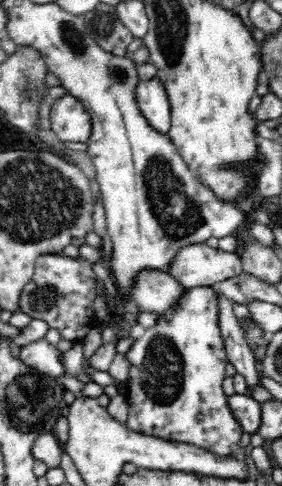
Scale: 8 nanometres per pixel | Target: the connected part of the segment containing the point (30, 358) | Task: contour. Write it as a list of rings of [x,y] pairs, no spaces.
[[[41,339],[21,347],[19,360],[37,372],[46,373],[58,379],[64,373],[64,364],[60,355],[57,345],[54,347]]]

